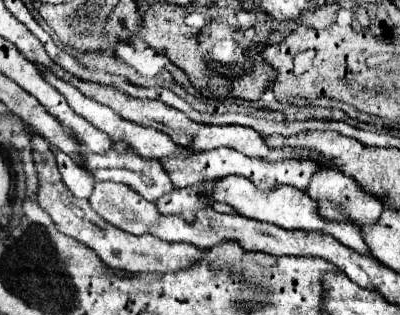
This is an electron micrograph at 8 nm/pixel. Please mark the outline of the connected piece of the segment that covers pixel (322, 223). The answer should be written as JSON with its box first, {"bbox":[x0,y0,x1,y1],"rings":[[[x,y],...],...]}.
{"bbox":[209,176,369,252],"rings":[[[225,176],[217,182],[213,194],[209,194],[209,200],[211,202],[227,202],[239,214],[243,214],[247,218],[271,222],[281,228],[307,228],[307,230],[327,232],[327,234],[335,236],[337,240],[341,240],[341,244],[347,244],[349,248],[353,248],[357,252],[369,252],[369,248],[363,244],[363,238],[359,236],[359,228],[355,228],[353,224],[335,224],[335,222],[323,220],[315,212],[315,200],[311,200],[307,194],[297,192],[297,188],[275,188],[275,192],[259,192],[243,176]]]}

